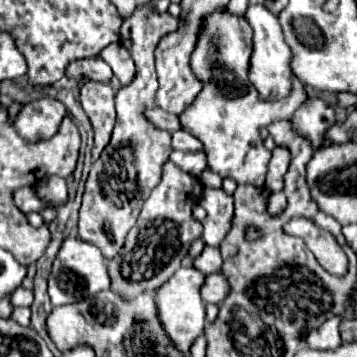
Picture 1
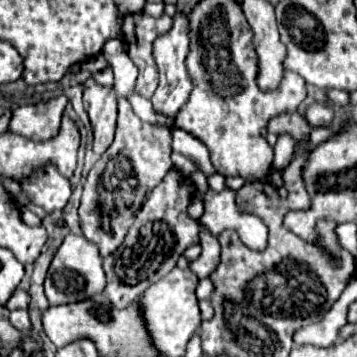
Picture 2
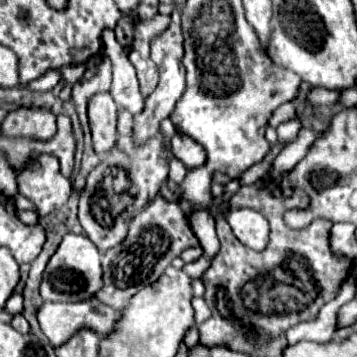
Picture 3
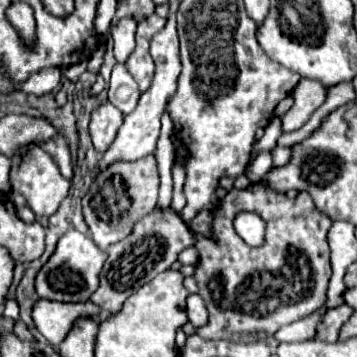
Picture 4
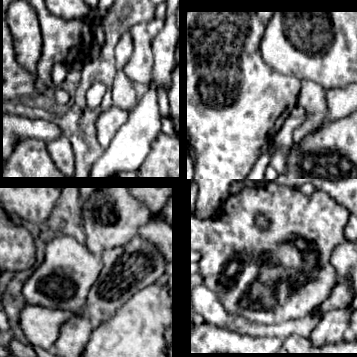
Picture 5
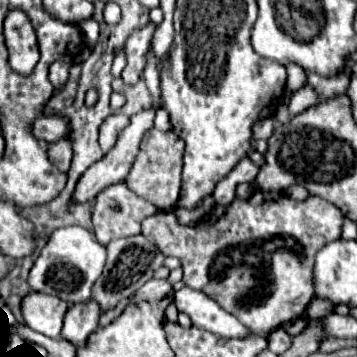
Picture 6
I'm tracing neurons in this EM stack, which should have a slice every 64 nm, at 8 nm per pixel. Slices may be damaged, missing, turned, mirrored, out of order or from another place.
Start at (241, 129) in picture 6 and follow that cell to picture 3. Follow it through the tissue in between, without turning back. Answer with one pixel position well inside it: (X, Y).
(233, 90)

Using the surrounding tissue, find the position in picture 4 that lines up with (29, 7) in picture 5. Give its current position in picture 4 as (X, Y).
(26, 9)

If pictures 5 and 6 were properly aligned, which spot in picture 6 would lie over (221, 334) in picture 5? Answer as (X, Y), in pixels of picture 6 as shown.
(209, 338)

